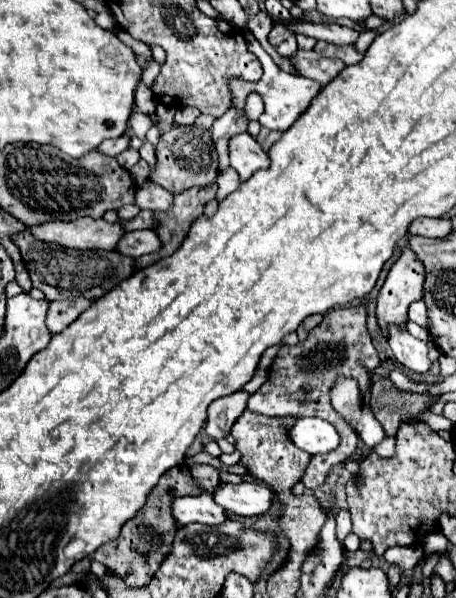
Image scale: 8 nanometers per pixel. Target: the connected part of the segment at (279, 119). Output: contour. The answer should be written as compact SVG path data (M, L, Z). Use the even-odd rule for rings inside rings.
M244 33L244 35L246 35L246 41L248 41L250 51L256 53L258 59L260 59L260 63L264 65L264 75L262 75L260 81L244 81L240 77L232 77L230 83L228 83L228 89L232 93L232 105L238 107L238 109L244 109L248 95L250 93L258 93L264 99L264 115L260 115L260 125L266 127L266 129L286 131L298 119L298 115L306 111L306 107L310 105L312 97L316 97L316 93L322 89L322 85L316 83L316 81L312 81L312 79L306 79L306 77L300 77L300 75L292 75L292 73L282 71L272 61L272 57L260 47L260 43L254 39L254 35L250 35L250 33Z

